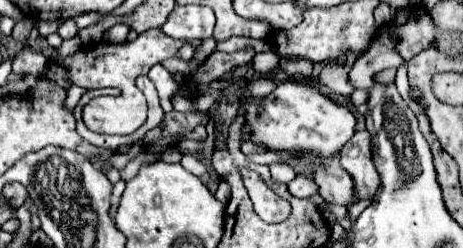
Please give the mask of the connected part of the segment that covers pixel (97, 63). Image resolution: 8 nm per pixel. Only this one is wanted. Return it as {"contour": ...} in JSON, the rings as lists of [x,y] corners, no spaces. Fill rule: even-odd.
{"contour":[[[149,29],[149,31],[141,33],[135,41],[127,41],[121,45],[99,41],[99,43],[93,43],[93,47],[87,47],[87,51],[79,49],[77,53],[69,55],[69,57],[59,57],[53,47],[47,47],[47,49],[43,49],[43,55],[47,57],[49,63],[55,57],[55,65],[67,69],[67,77],[73,85],[79,85],[83,89],[117,87],[121,91],[131,91],[131,89],[135,89],[137,75],[147,73],[155,63],[163,63],[165,59],[173,59],[185,43],[193,45],[193,49],[197,51],[197,49],[201,49],[203,41],[201,39],[191,39],[191,41],[169,39],[169,35],[165,35],[161,29]]]}

